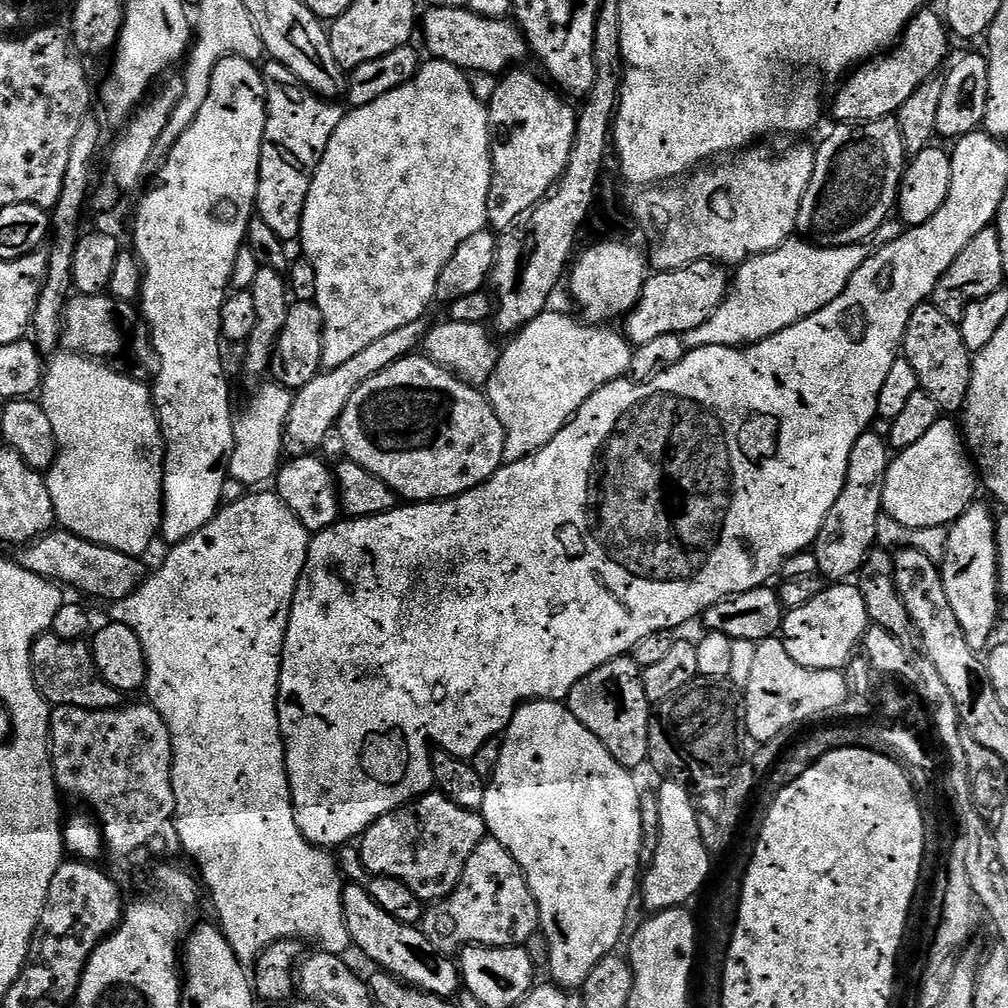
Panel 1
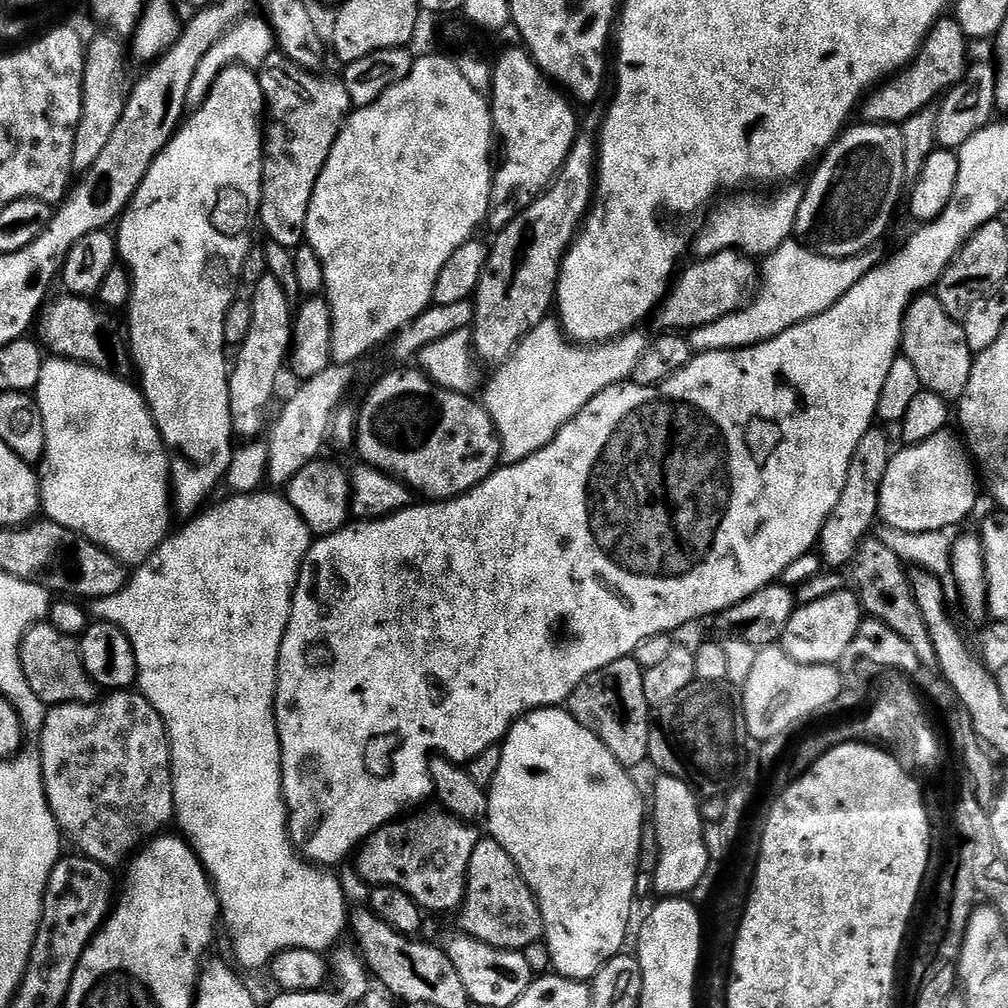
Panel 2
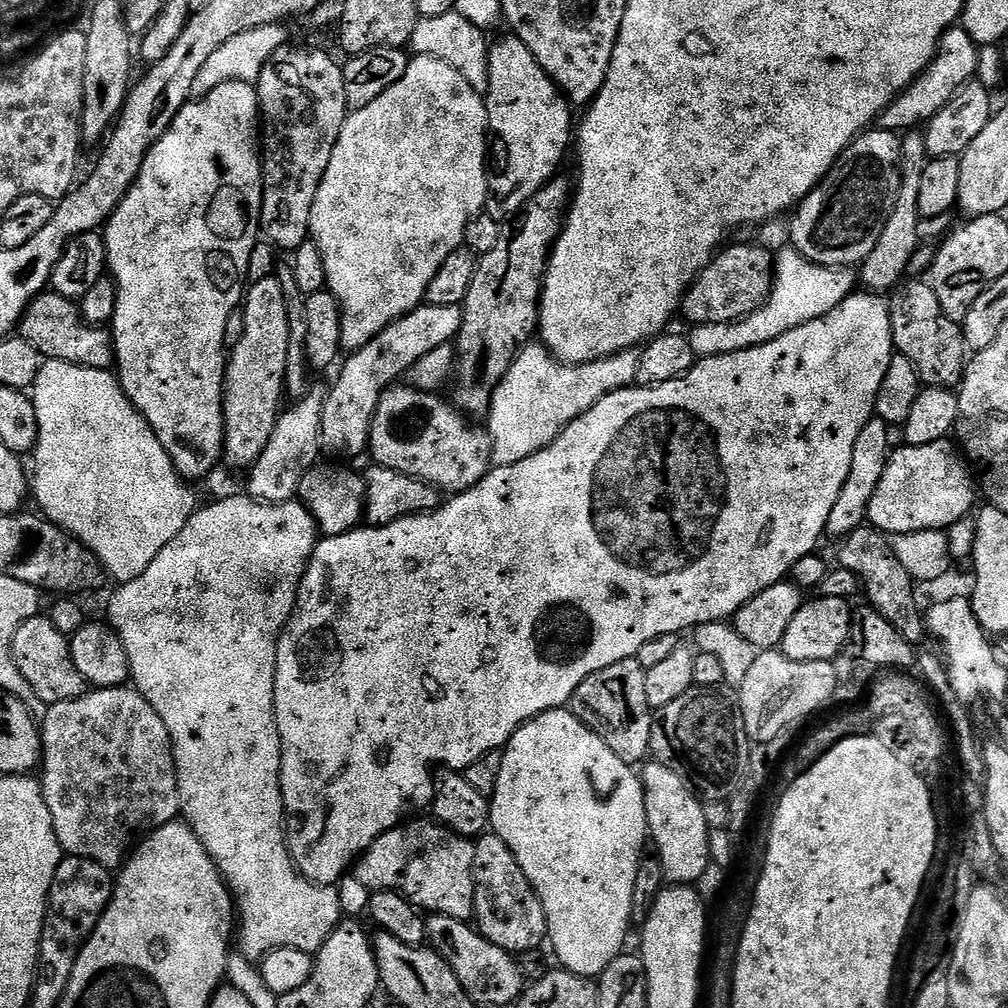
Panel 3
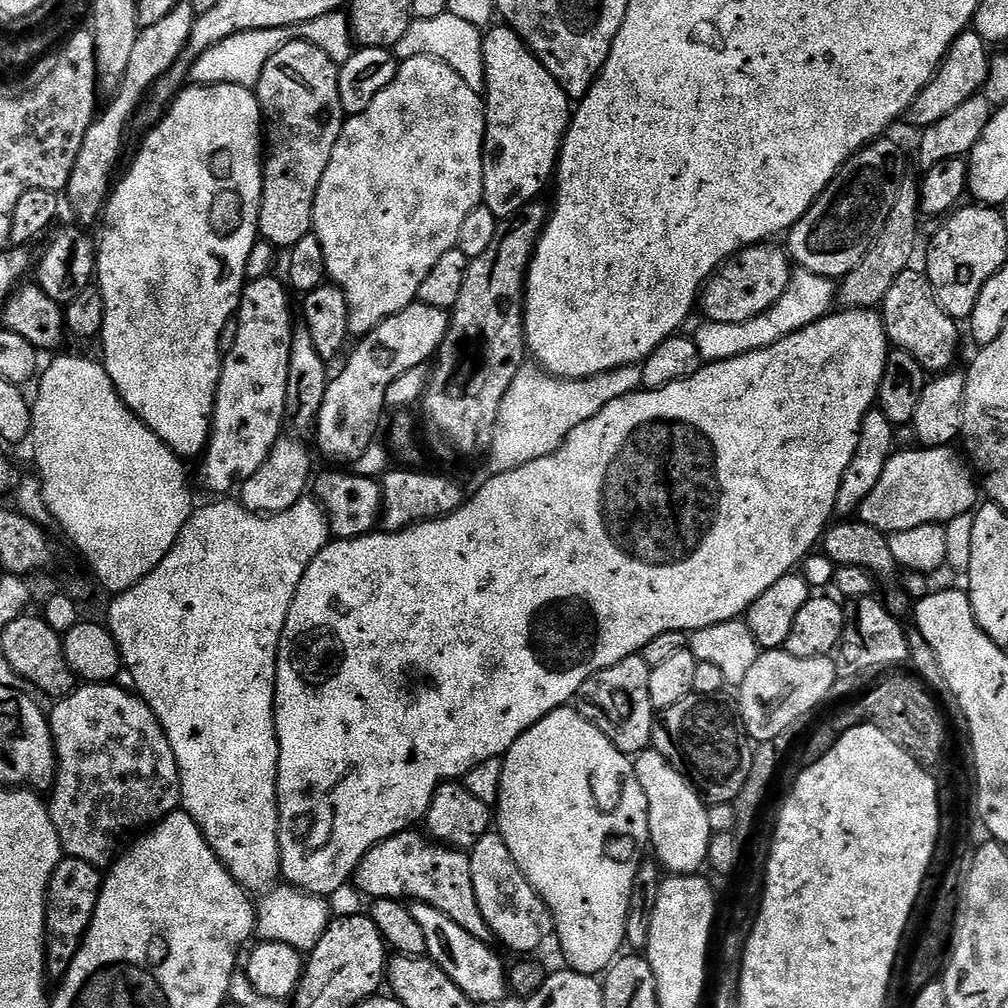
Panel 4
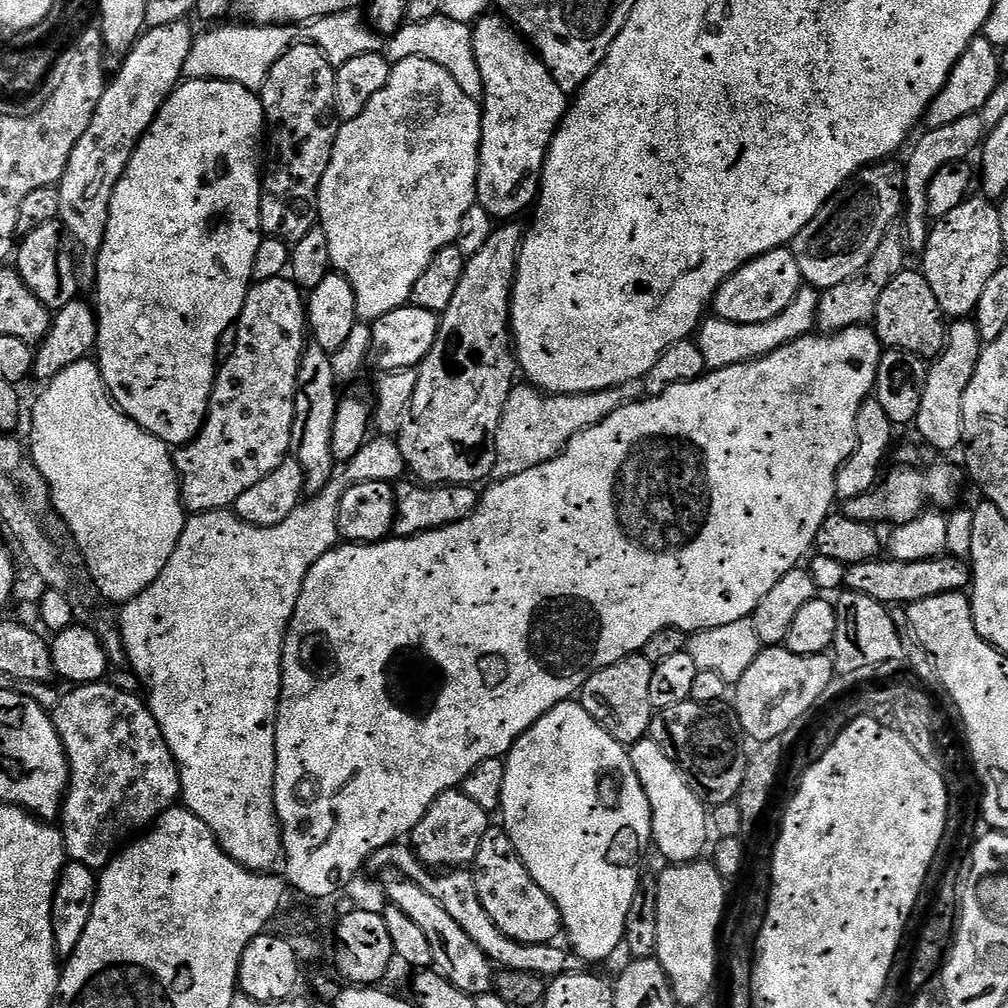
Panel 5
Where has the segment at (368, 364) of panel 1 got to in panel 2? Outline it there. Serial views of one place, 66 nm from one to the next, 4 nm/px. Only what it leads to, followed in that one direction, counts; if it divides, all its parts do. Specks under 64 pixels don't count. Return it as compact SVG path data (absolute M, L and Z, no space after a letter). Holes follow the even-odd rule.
M333 362L329 368L322 370L322 374L314 374L314 378L303 381L299 385L300 389L285 402L284 409L277 414L273 424L271 421L266 432L269 454L266 480L269 485L287 486L295 472L302 470L302 466L306 466L323 453L320 451L324 448L324 440L326 444L329 439L332 415L347 397L344 395L356 376L356 370L353 365Z

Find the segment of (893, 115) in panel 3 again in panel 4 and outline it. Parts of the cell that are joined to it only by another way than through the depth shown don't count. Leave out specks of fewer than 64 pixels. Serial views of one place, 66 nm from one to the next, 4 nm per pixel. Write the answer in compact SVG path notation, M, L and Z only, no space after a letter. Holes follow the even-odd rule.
M976 31L963 32L950 46L950 50L944 56L943 64L934 74L932 81L924 87L922 94L918 94L918 98L914 98L912 107L906 113L906 120L909 120L917 130L923 130L942 122L942 118L958 110L962 102L983 93L990 68L989 45L985 44L984 39Z

